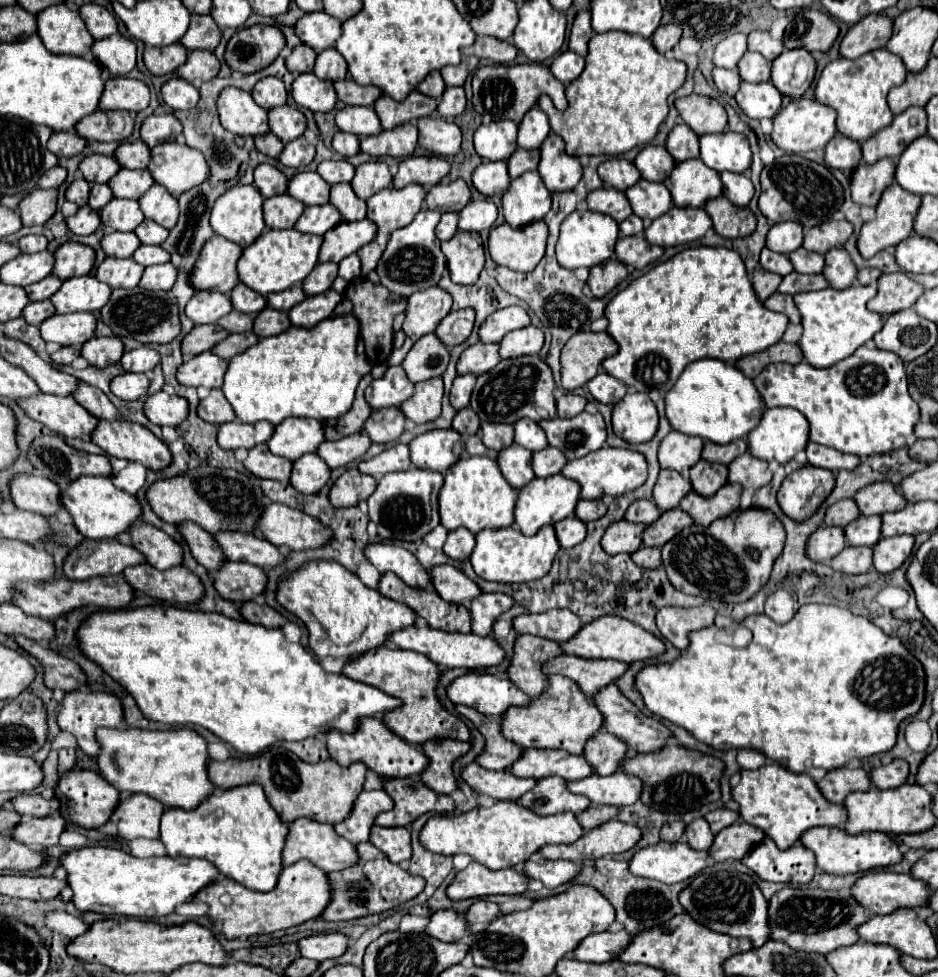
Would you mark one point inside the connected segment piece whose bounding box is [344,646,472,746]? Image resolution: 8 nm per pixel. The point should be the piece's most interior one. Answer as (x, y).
(404, 674)

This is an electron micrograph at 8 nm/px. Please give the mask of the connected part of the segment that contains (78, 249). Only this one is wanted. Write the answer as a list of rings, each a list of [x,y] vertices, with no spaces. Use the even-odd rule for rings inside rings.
[[[64,242],[54,252],[54,274],[60,280],[84,276],[94,266],[94,250],[80,242]]]

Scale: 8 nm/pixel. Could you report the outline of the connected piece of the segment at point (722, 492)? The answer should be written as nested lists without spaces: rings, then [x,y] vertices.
[[[724,484],[712,496],[698,496],[696,492],[690,492],[680,500],[680,508],[690,514],[698,526],[708,526],[712,520],[728,516],[728,512],[734,512],[740,506],[740,492],[740,484]]]

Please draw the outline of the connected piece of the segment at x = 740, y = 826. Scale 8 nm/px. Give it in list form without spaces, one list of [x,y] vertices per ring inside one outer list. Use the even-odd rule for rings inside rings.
[[[736,822],[734,826],[724,828],[720,834],[716,834],[712,848],[708,850],[712,860],[722,862],[722,860],[742,860],[752,848],[756,848],[766,834],[750,826],[746,822]]]

